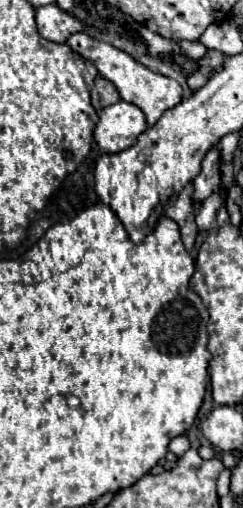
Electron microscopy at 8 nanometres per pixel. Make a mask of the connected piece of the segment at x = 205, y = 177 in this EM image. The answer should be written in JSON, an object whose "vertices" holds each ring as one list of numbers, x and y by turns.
{"vertices":[[214,146,212,150,208,150,206,158,202,160,202,172,194,178,194,202,202,202,204,198,208,198,220,184,220,166,222,166,222,154,218,150,218,146]]}

